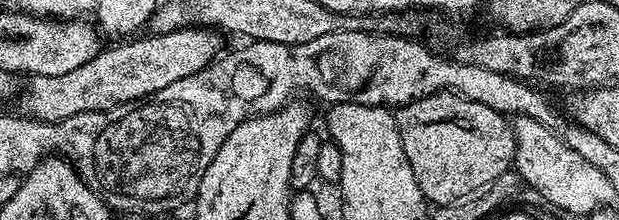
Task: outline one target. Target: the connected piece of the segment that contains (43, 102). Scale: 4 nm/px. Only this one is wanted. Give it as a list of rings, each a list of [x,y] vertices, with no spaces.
[[[192,27],[178,29],[168,33],[151,33],[147,37],[136,36],[124,40],[124,45],[115,45],[112,49],[100,48],[99,53],[85,67],[77,67],[69,71],[69,75],[49,75],[48,77],[32,76],[31,81],[22,86],[17,100],[24,114],[37,121],[64,121],[73,115],[81,115],[89,111],[105,111],[130,101],[140,101],[142,97],[161,91],[161,87],[169,87],[169,83],[177,83],[177,79],[185,79],[189,75],[197,75],[197,71],[206,69],[212,61],[220,56],[220,34],[211,27]]]

